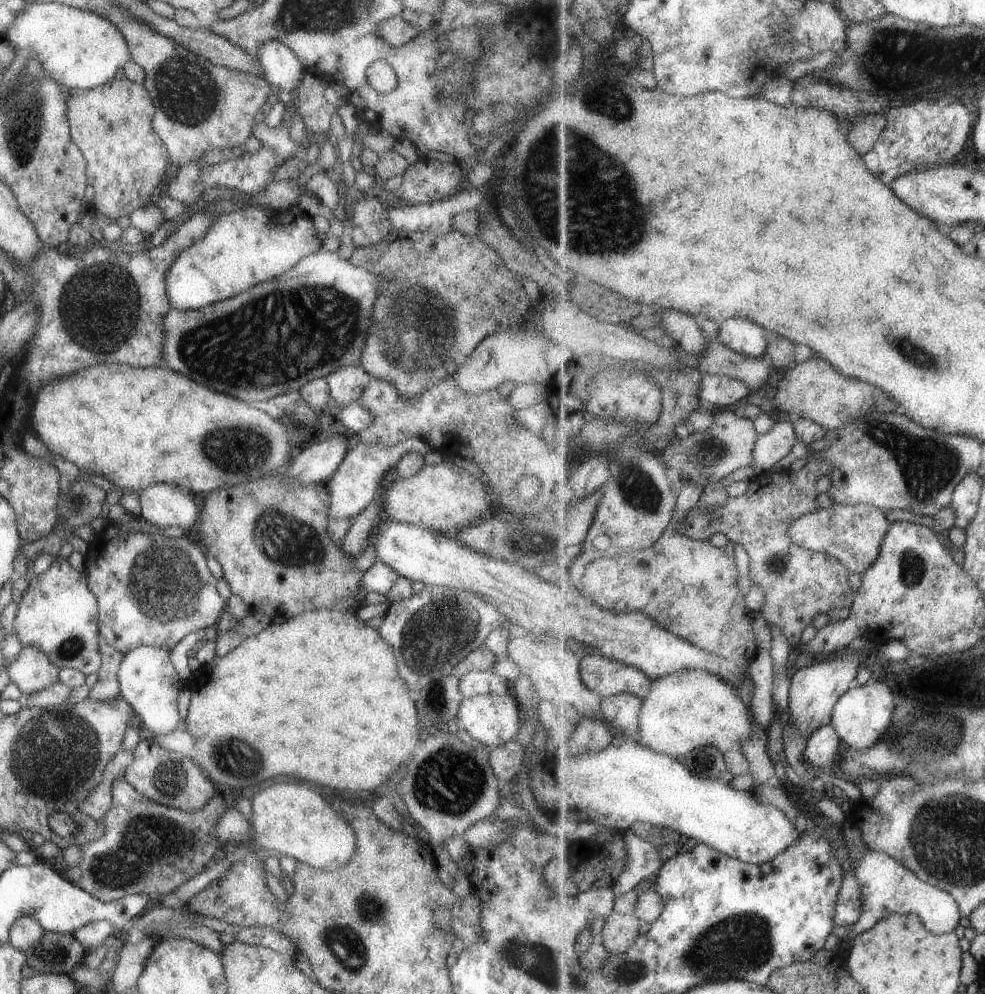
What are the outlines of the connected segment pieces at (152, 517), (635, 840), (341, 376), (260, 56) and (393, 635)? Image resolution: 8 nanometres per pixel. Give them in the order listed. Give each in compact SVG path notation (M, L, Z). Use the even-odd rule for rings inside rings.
M153 483L138 493L139 516L153 527L177 526L187 533L197 524L192 498L181 494L177 485Z
M631 831L626 832L626 837L628 861L625 865L625 874L623 874L623 878L635 878L635 876L639 876L639 880L643 880L651 878L651 876L657 876L661 867L667 862L661 858L660 847L655 843L650 843L649 841L639 838L639 836Z
M347 365L330 372L325 378L331 406L329 410L355 403L370 381L369 374L359 365Z
M276 40L267 41L257 49L256 56L269 85L287 92L297 90L304 70L284 44Z
M424 585L419 592L411 593L409 598L390 603L376 631L392 648L398 677L410 692L422 690L429 682L449 675L452 663L483 644L487 634L501 627L504 619L496 608L479 598L479 595Z

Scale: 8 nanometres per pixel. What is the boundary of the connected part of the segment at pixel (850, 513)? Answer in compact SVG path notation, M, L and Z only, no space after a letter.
M835 502L830 508L819 508L813 513L798 518L790 526L790 535L795 541L795 544L806 549L830 554L843 562L852 573L864 575L877 558L879 558L887 529L891 525L892 522L887 520L885 511L879 510L877 507L871 505L846 505Z

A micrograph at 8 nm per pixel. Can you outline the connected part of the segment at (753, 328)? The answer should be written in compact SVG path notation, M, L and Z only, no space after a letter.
M731 318L719 323L717 340L735 352L759 358L767 356L767 346L770 345L767 332L745 318Z

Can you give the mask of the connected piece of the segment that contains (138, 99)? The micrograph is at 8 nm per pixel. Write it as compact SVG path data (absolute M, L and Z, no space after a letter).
M113 77L109 83L90 89L68 90L64 105L71 142L84 158L86 184L93 187L90 209L114 222L117 218L129 217L133 210L151 203L152 195L162 187L168 176L168 156L165 145L153 132L150 123L154 113L153 101L143 85L125 77Z

